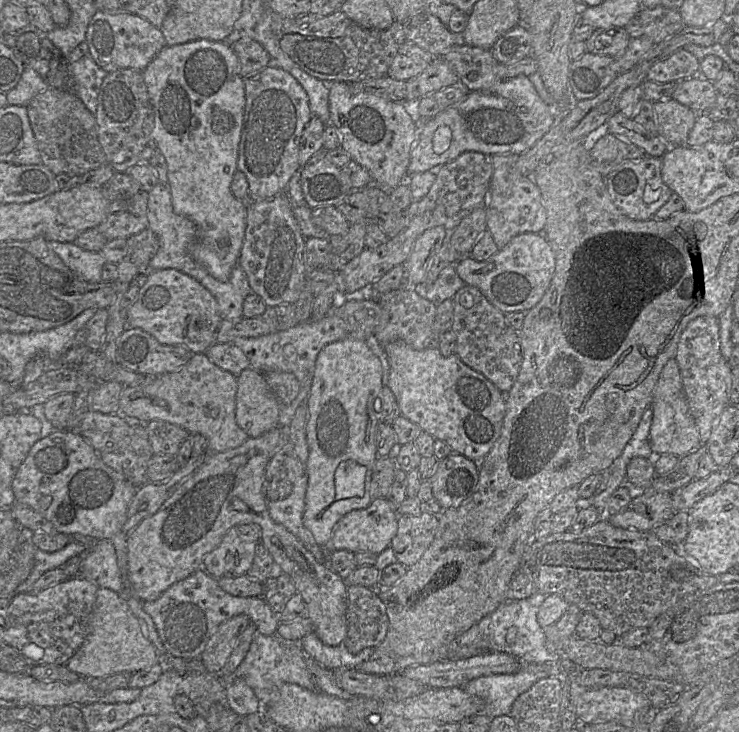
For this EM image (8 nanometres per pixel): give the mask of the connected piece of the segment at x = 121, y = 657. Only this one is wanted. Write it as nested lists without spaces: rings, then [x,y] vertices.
[[[99,587],[88,621],[88,633],[66,663],[66,667],[81,677],[97,678],[116,673],[135,673],[149,669],[158,662],[160,654],[143,633],[140,622],[131,611],[127,600],[113,590]]]

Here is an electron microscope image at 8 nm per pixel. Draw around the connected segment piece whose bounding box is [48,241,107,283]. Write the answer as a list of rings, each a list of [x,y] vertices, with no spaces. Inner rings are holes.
[[[49,241],[48,244],[77,277],[90,283],[102,281],[102,267],[107,261],[100,252],[83,250],[73,242]]]

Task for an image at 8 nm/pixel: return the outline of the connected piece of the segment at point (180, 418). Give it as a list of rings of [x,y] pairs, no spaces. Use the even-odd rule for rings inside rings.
[[[195,353],[175,372],[147,376],[138,385],[124,386],[119,412],[126,419],[146,424],[162,420],[178,425],[190,434],[203,435],[211,453],[224,452],[242,445],[248,434],[236,423],[237,378],[212,363],[205,353]]]

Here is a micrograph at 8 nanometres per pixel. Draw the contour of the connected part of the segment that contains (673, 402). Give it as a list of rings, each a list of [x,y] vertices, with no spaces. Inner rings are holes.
[[[675,359],[669,360],[664,366],[650,406],[653,412],[649,432],[649,444],[654,454],[672,454],[678,459],[695,451],[701,444],[699,431],[690,414],[683,392],[679,367]]]

